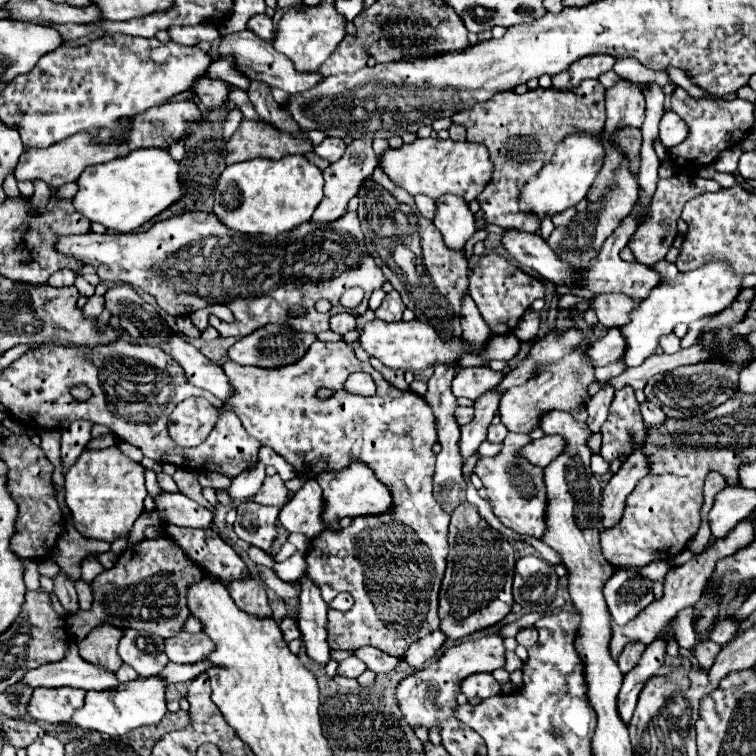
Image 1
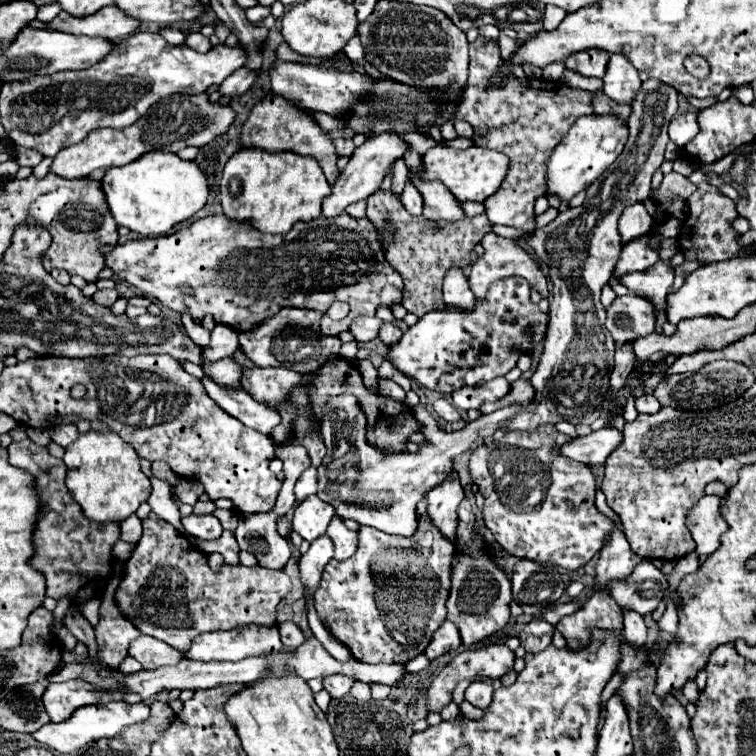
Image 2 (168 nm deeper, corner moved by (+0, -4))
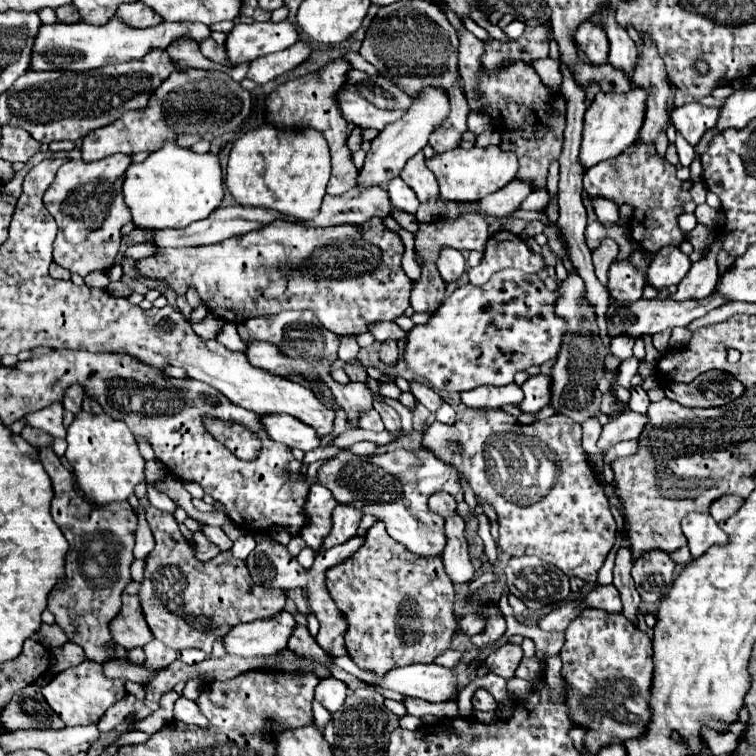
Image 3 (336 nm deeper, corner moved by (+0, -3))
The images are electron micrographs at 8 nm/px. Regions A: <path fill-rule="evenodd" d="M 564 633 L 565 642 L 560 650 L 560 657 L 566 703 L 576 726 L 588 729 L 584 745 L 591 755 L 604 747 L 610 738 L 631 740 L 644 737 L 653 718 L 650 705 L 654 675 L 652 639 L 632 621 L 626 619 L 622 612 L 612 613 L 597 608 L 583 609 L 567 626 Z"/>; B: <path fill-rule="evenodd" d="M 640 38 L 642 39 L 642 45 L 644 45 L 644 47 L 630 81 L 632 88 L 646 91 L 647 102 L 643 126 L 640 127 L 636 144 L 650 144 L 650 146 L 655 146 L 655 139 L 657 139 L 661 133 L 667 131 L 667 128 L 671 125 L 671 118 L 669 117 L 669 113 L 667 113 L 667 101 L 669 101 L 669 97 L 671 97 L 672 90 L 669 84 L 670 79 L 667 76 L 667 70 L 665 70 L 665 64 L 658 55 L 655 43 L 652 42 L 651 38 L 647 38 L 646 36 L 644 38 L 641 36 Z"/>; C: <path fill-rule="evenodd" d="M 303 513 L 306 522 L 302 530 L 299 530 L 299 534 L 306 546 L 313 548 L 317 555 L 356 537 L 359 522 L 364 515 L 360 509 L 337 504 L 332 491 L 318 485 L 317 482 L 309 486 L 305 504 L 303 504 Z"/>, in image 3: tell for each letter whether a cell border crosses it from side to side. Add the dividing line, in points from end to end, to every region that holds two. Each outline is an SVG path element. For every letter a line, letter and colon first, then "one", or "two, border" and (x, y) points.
A: one
B: one
C: two, border (338, 504), (331, 512), (330, 530), (322, 539), (316, 552)

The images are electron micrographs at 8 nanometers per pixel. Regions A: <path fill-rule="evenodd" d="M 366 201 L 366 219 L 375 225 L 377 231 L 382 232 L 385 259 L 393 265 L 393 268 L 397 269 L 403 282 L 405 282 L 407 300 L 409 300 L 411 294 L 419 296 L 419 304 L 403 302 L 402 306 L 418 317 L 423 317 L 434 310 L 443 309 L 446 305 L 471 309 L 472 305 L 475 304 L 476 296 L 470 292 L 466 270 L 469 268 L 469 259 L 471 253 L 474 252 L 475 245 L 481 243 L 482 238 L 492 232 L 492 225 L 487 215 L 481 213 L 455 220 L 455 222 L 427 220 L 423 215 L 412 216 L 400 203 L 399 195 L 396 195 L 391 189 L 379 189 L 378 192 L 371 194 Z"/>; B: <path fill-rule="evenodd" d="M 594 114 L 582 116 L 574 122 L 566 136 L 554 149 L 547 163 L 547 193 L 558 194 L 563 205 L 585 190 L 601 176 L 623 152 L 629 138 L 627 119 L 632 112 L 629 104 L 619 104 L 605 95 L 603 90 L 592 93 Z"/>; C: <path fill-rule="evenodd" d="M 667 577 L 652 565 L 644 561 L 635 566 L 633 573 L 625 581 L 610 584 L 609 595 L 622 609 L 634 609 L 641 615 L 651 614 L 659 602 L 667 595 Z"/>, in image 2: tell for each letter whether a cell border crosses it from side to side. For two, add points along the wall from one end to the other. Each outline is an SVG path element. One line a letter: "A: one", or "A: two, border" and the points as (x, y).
A: two, border (465, 270), (454, 266), (444, 274), (441, 285), (441, 297), (445, 305)
B: two, border (594, 114), (612, 113), (625, 121)
C: one

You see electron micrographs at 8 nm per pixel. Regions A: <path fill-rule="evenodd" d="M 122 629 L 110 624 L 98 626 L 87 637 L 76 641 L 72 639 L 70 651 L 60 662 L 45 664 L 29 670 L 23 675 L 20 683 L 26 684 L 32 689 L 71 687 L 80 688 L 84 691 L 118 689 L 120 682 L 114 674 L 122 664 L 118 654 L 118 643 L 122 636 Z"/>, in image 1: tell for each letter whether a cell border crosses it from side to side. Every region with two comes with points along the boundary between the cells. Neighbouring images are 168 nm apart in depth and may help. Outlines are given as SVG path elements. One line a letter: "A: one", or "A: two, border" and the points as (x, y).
A: two, border (76, 641), (78, 654), (85, 661), (103, 667), (113, 673)

